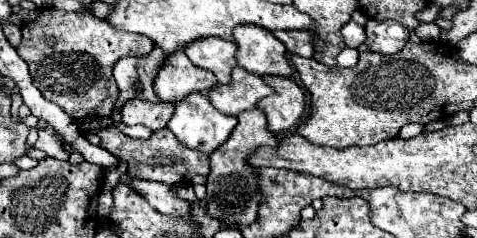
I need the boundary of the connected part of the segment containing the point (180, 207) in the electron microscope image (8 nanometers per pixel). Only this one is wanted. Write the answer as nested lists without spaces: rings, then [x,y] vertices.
[[[133,179],[129,181],[131,189],[135,193],[139,193],[141,197],[145,197],[151,207],[155,207],[157,211],[161,211],[163,215],[167,217],[183,217],[183,219],[189,219],[191,215],[191,203],[189,201],[183,201],[177,197],[175,189],[165,185],[165,183],[155,183],[155,181],[139,181],[139,179]]]

